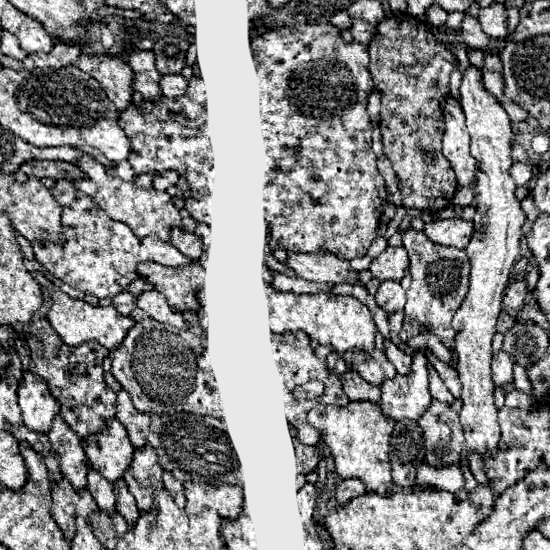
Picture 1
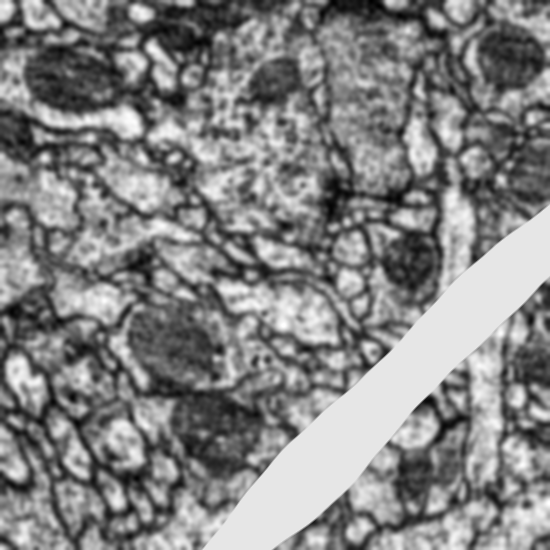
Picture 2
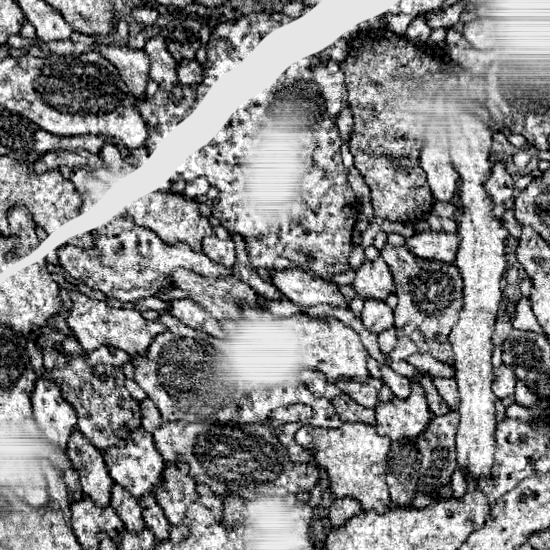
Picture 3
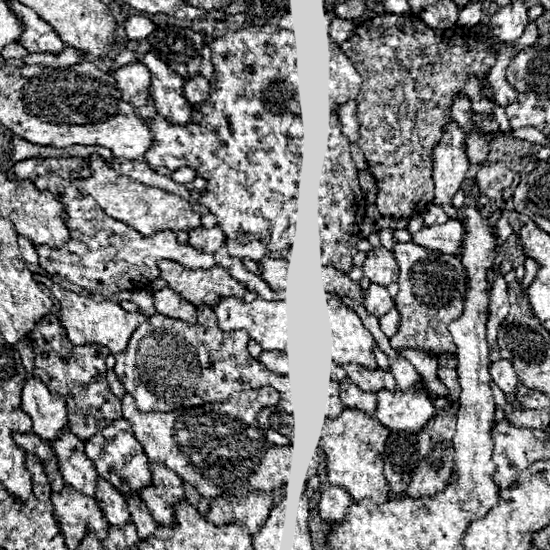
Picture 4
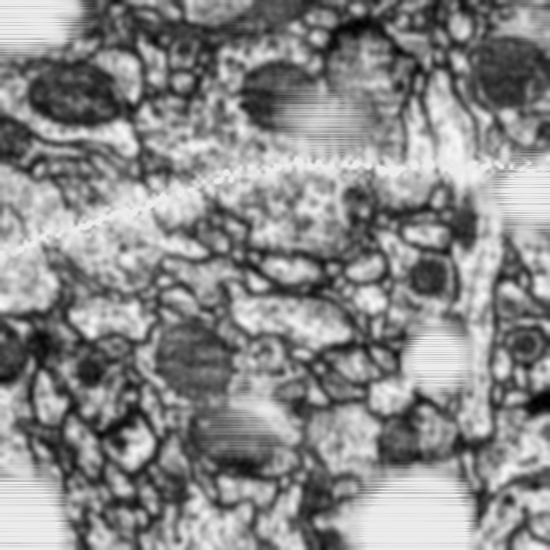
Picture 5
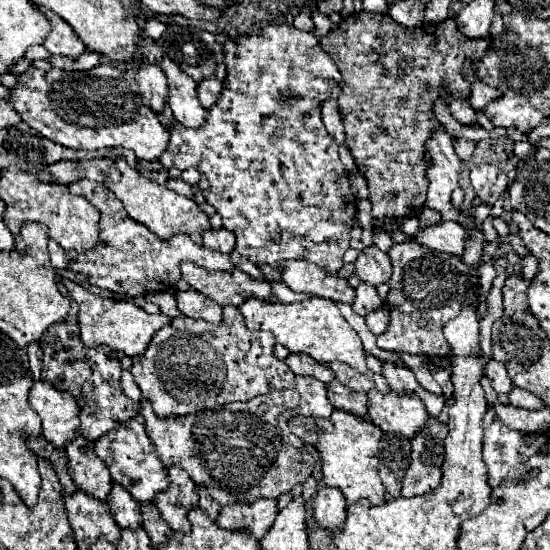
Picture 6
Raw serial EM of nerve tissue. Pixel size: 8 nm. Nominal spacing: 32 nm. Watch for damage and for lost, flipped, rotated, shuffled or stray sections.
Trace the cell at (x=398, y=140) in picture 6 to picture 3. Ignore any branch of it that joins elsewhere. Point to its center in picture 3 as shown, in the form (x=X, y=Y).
(x=392, y=84)

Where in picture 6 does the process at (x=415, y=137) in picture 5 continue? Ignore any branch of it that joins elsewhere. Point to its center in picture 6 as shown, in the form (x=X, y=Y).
(x=445, y=170)

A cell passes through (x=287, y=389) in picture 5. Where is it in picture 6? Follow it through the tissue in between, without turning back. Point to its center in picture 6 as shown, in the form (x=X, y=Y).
(x=238, y=453)

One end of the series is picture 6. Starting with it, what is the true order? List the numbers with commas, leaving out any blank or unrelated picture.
6, 4, 2, 3, 1, 5

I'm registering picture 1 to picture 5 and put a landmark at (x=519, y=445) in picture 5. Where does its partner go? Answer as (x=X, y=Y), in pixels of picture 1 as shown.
(x=524, y=444)

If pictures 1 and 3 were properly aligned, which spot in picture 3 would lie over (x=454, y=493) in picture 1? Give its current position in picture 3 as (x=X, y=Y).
(x=446, y=506)

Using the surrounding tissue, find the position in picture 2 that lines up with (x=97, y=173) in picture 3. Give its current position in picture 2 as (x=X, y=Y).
(x=91, y=168)

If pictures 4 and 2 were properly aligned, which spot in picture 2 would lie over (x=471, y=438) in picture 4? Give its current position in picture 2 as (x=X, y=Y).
(x=478, y=455)

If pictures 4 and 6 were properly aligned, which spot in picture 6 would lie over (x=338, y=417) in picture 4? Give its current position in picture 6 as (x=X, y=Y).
(x=326, y=416)

